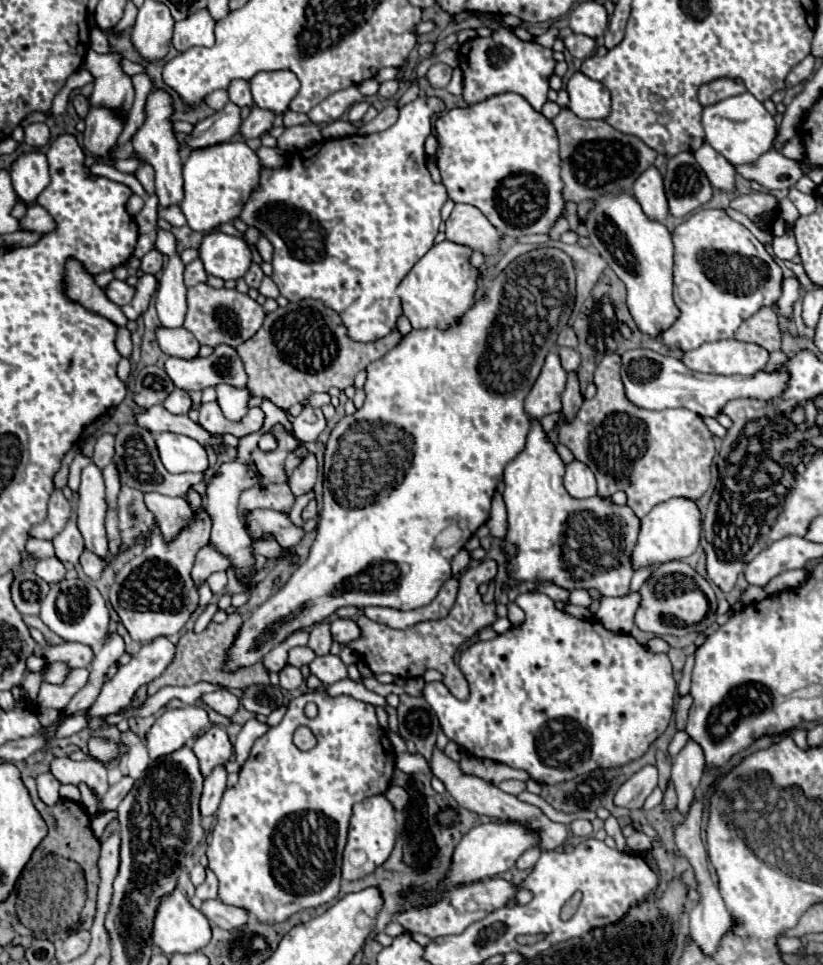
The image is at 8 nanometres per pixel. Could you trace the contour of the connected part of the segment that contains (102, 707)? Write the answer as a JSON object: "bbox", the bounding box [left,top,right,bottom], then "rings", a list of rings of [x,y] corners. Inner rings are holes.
{"bbox":[89,636,175,730],"rings":[[[161,636],[161,638],[157,638],[157,640],[149,642],[149,644],[143,644],[141,650],[131,658],[131,662],[125,664],[125,666],[121,666],[121,668],[117,670],[117,674],[113,676],[111,682],[105,682],[105,686],[103,686],[103,690],[101,690],[101,694],[99,694],[99,698],[97,698],[97,702],[89,708],[89,714],[91,714],[89,726],[97,730],[97,728],[103,726],[103,718],[101,718],[101,716],[105,716],[105,714],[115,714],[115,712],[119,712],[121,708],[129,706],[133,694],[135,694],[141,686],[145,686],[145,684],[153,682],[155,678],[159,678],[159,676],[165,672],[165,668],[173,662],[173,656],[175,656],[175,644],[169,642],[169,638],[163,638],[163,636]]]}

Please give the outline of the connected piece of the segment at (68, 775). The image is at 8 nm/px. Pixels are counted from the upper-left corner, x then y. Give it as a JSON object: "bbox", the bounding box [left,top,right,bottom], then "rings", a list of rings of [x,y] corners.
{"bbox":[51,758,109,800],"rings":[[[55,758],[51,762],[51,774],[61,782],[61,784],[79,784],[87,782],[91,792],[101,800],[105,792],[109,790],[107,784],[107,768],[99,764],[97,760],[83,760],[83,762],[73,762],[69,758]]]}

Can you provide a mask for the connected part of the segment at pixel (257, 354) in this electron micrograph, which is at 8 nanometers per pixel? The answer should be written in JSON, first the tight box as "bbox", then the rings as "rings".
{"bbox":[237,300,401,410],"rings":[[[299,300],[269,312],[265,324],[237,348],[237,354],[245,364],[247,388],[255,396],[265,396],[275,406],[289,410],[313,392],[327,392],[331,386],[339,390],[353,386],[355,374],[389,352],[399,340],[401,332],[393,328],[389,336],[373,344],[357,344],[357,340],[349,340],[345,324],[341,324],[341,316],[333,308],[325,308],[321,300]]]}

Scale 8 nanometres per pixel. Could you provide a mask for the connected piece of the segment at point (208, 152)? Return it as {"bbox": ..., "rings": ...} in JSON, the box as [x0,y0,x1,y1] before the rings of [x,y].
{"bbox":[181,142,261,232],"rings":[[[221,142],[207,148],[195,148],[183,162],[183,202],[181,212],[187,218],[187,226],[197,232],[211,232],[223,222],[239,218],[243,204],[253,188],[259,184],[261,162],[257,154],[245,142]]]}

